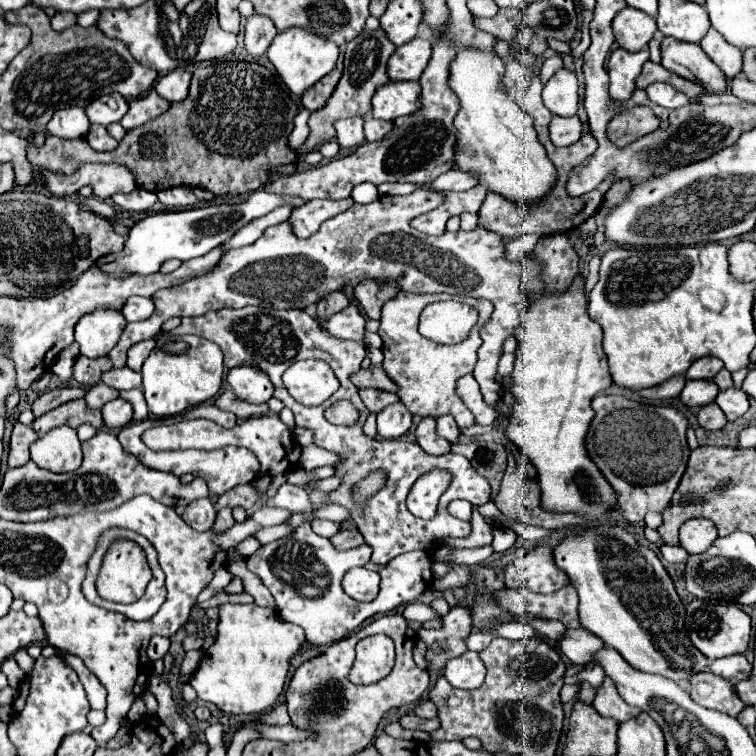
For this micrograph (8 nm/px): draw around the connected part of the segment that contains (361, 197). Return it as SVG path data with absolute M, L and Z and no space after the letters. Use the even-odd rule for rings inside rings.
M360 184L352 190L352 198L358 204L370 204L370 202L378 200L378 190L376 190L374 184Z

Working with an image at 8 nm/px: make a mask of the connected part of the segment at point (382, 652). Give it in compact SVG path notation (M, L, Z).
M368 636L356 644L356 660L350 670L350 682L372 684L386 678L394 666L394 642L384 636Z

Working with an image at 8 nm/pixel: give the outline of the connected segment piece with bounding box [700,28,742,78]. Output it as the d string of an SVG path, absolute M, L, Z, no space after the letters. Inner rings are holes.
M714 28L708 30L708 34L700 42L706 56L728 76L736 78L742 72L742 50L734 48L726 40L722 40L720 32L714 32Z

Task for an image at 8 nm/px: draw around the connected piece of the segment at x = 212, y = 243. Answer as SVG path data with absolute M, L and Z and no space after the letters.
M260 188L238 204L216 204L216 206L202 206L192 210L178 210L178 212L158 212L152 216L146 216L130 230L130 236L122 252L108 254L100 258L96 264L104 272L118 278L122 278L124 274L152 274L152 272L158 272L164 260L170 260L170 258L192 260L196 256L204 256L206 252L224 244L238 228L246 226L250 220L256 220L268 214L280 204L284 204L284 196L274 196Z

